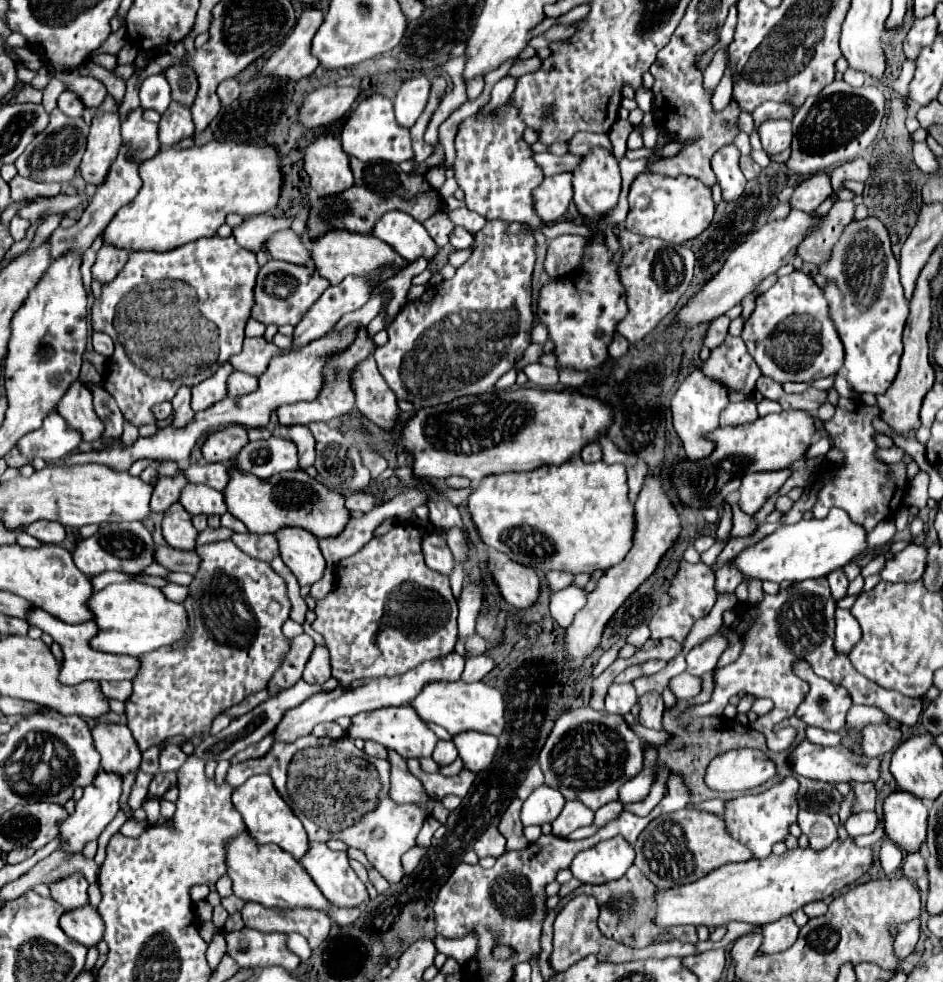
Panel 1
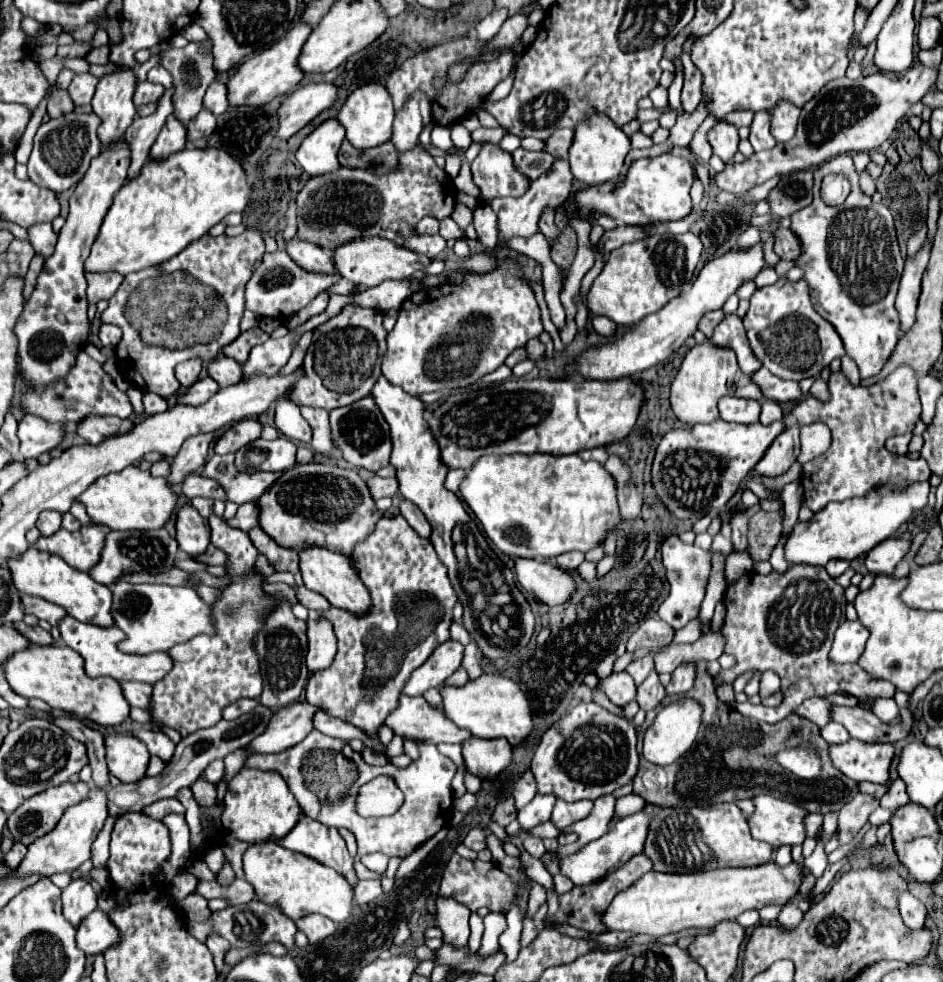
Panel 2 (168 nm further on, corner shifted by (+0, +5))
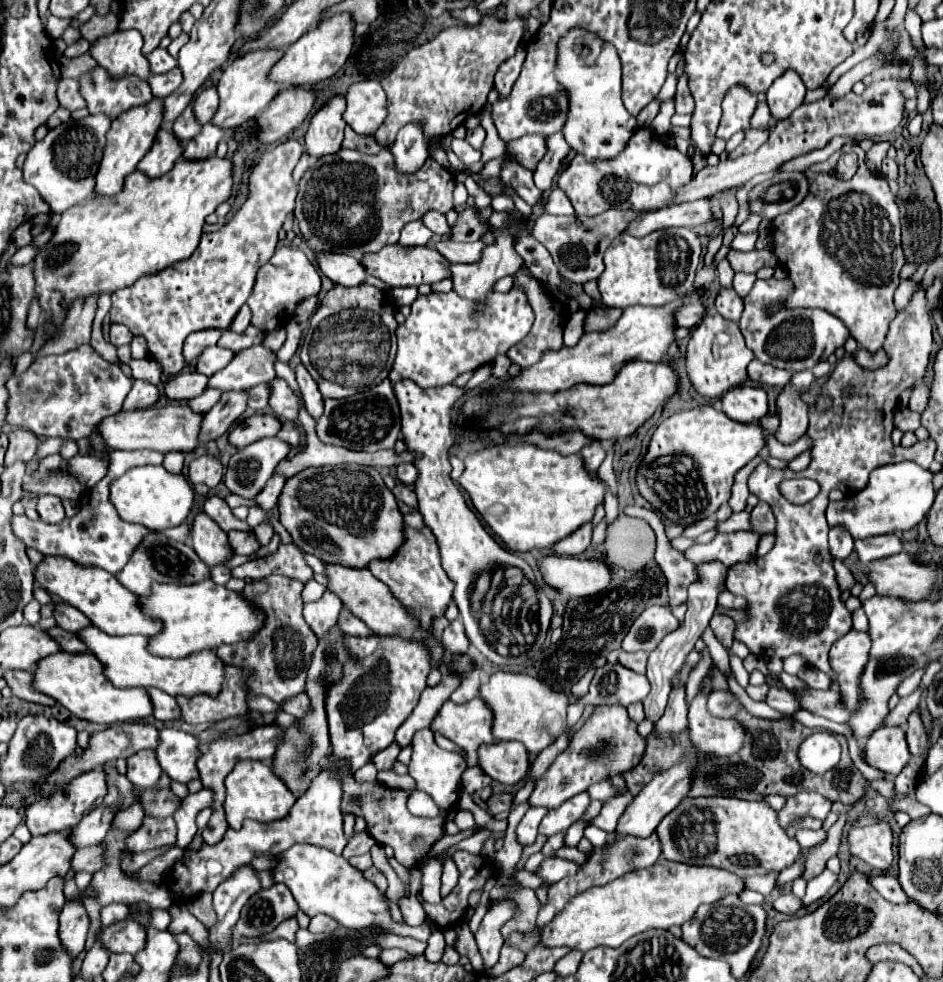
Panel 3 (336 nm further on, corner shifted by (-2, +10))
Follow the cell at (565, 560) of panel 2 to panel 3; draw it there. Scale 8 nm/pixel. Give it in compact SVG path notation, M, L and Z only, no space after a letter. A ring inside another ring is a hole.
M587 522L569 536L565 536L563 540L559 540L559 544L553 544L553 552L563 556L579 556L589 548L591 534L593 534L593 524Z

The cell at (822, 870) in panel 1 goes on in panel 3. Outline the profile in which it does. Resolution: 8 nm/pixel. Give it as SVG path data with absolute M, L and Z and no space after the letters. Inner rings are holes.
M663 856L651 868L635 870L605 886L593 886L575 898L541 930L539 944L547 948L567 946L569 950L587 952L597 946L617 948L635 934L651 928L681 926L691 920L699 904L711 904L727 894L739 894L743 880L731 872L711 866L689 866L669 862Z

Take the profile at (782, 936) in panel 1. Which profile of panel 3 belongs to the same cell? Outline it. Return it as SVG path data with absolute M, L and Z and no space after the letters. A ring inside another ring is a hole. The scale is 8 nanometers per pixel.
M781 894L775 902L773 908L781 914L797 914L797 910L801 908L801 902L793 896L793 894Z

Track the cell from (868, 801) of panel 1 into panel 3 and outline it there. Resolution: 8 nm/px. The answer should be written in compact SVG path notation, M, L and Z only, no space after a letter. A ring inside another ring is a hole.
M843 810L843 814L839 816L839 820L833 824L833 828L827 832L827 840L809 848L809 850L803 850L803 874L801 878L803 880L811 880L815 878L817 874L821 874L825 870L825 864L831 856L837 854L837 848L841 844L841 832L843 832L843 824L845 824L845 818L847 818L847 810Z

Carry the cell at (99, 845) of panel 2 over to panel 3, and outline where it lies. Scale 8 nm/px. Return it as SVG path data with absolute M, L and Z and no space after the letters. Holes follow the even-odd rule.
M105 842L97 844L95 848L83 848L79 850L71 860L71 870L75 872L95 872L101 868L101 856L105 852Z

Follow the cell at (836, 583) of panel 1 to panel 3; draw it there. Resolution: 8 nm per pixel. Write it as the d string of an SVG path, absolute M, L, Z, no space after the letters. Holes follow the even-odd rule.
M843 526L829 528L829 548L835 558L847 558L853 552L853 538Z

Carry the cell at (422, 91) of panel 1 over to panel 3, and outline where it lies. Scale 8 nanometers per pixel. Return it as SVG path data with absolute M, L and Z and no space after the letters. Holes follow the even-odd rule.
M407 124L407 128L399 130L391 154L395 158L395 170L401 174L413 174L423 166L429 152L427 140L423 140L423 132L419 132L417 124Z

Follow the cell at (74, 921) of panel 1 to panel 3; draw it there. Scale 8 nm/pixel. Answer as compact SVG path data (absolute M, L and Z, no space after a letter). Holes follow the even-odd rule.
M133 918L123 920L123 924L115 924L115 928L101 928L99 936L107 940L107 948L111 948L111 952L127 952L133 956L147 944L145 928Z

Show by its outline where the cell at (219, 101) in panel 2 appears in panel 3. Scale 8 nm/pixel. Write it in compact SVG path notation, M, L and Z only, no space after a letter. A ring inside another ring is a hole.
M207 88L207 90L199 92L197 98L193 100L193 114L195 114L197 122L207 124L211 120L211 116L215 114L217 104L219 104L219 96L217 96L215 88Z

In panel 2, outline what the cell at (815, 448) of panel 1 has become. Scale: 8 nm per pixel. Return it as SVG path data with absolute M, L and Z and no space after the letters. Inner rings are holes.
M823 423L803 425L801 427L801 455L797 461L799 463L811 461L813 457L827 451L829 443L831 443L831 435L829 435L827 425L823 425Z

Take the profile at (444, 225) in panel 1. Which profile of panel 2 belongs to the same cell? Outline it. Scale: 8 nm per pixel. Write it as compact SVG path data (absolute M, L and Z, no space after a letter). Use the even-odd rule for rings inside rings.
M425 217L417 223L417 233L427 233L427 235L437 235L439 233L439 221L435 217Z

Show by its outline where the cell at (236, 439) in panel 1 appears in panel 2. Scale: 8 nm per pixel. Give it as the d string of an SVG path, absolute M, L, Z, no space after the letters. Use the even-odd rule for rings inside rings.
M245 419L229 427L217 441L215 441L215 453L225 455L225 453L235 453L249 441L257 439L261 433L261 425L255 419Z

